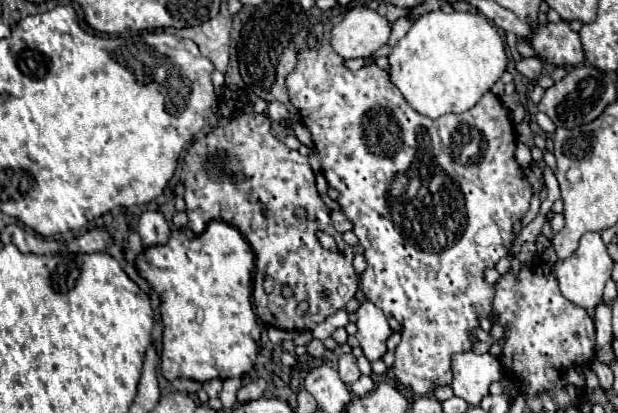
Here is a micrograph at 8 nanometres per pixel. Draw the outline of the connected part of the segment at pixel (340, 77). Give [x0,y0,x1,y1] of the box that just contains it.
[286,16,532,396]

